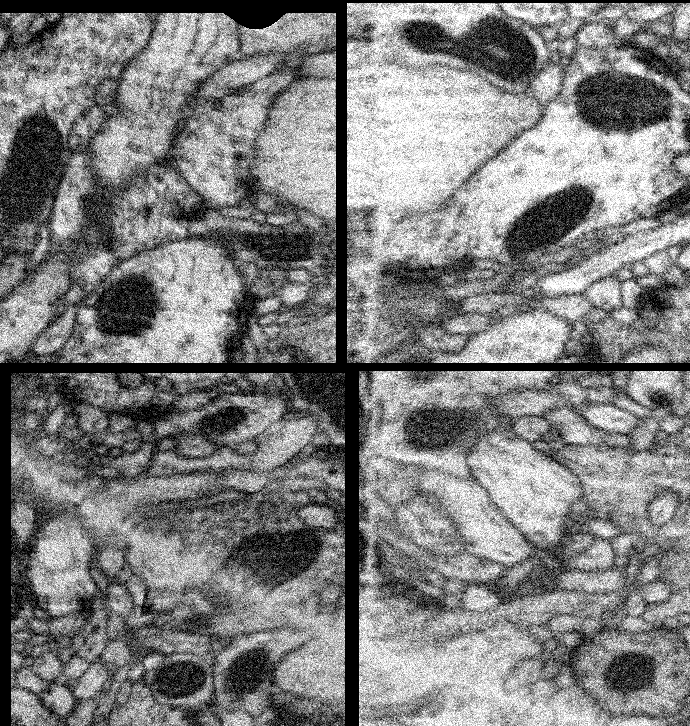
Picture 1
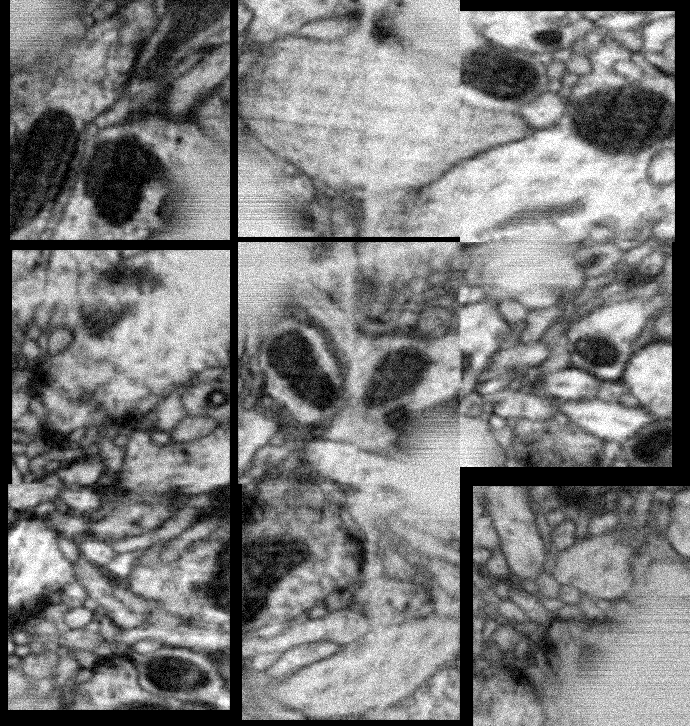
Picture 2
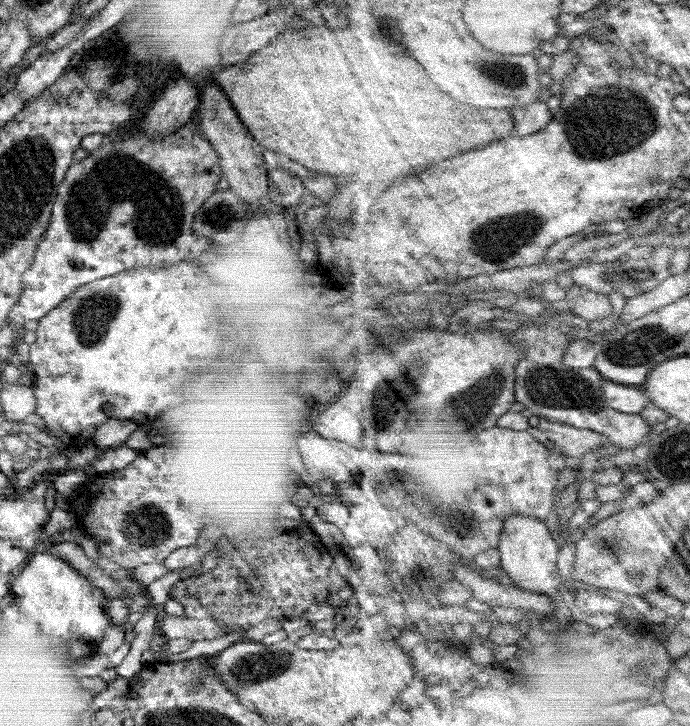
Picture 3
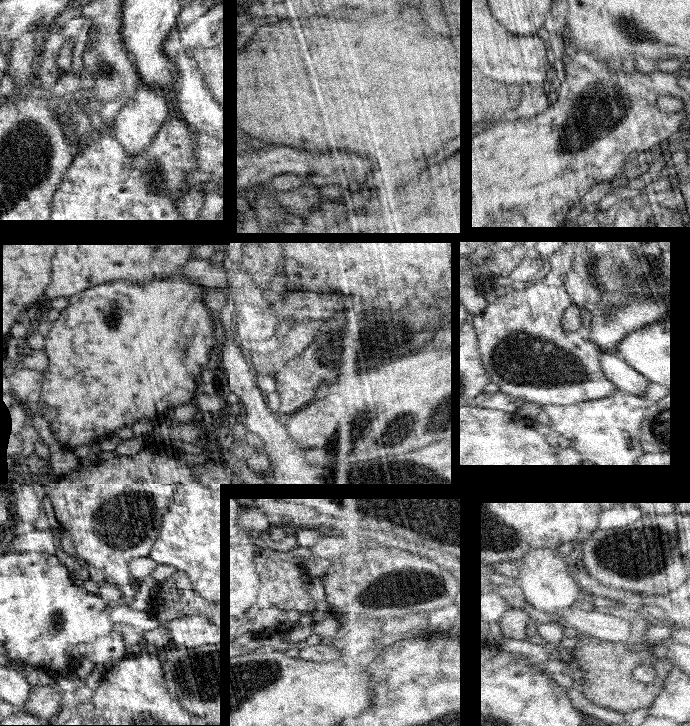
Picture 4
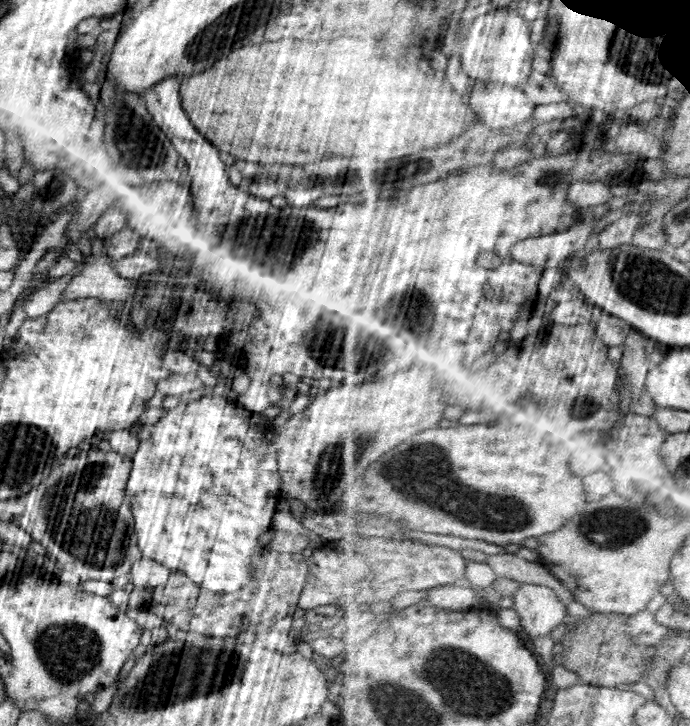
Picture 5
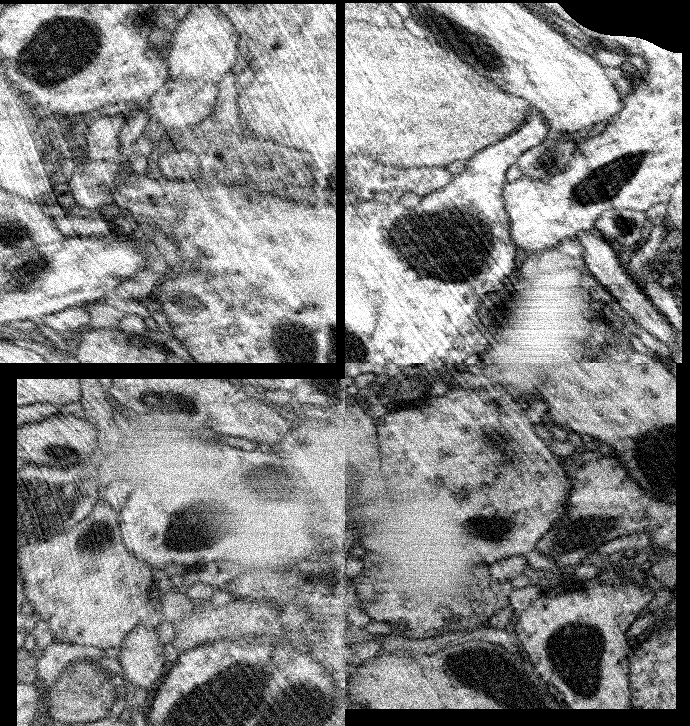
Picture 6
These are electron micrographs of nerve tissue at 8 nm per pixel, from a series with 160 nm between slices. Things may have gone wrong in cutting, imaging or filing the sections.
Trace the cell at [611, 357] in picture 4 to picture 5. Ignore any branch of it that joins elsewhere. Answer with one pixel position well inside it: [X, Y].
[672, 421]

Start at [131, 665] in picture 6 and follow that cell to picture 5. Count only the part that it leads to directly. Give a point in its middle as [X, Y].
[541, 610]

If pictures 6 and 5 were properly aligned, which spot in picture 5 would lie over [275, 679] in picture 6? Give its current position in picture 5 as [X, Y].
[407, 650]

